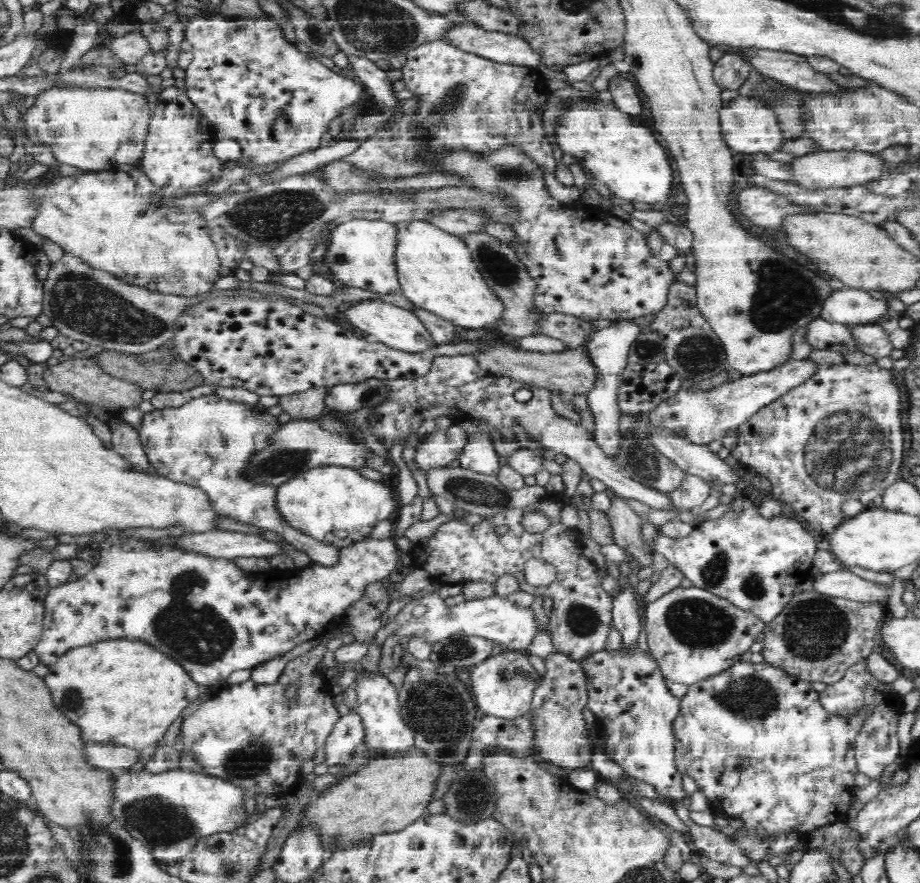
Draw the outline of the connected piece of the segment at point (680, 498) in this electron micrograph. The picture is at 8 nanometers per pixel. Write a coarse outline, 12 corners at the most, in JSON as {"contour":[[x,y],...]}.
{"contour":[[684,471],[672,490],[677,511],[694,511],[710,494],[710,483]]}

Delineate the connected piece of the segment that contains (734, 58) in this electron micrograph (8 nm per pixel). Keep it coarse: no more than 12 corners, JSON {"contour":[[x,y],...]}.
{"contour":[[726,53],[713,63],[720,90],[738,90],[752,69],[740,55]]}

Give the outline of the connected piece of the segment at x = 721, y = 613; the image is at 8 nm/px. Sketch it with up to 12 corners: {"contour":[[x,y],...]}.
{"contour":[[698,586],[645,609],[673,684],[731,668],[768,624]]}

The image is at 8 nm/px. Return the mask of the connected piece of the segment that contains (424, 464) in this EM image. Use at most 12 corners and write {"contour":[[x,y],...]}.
{"contour":[[459,423],[428,433],[415,449],[421,469],[447,466],[468,443]]}

